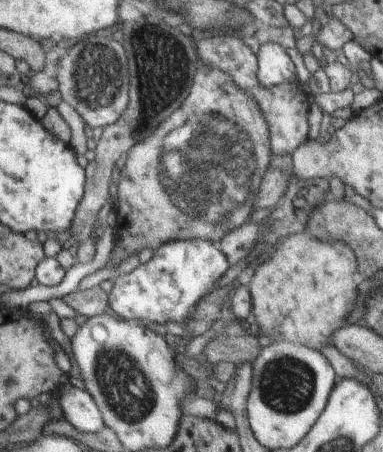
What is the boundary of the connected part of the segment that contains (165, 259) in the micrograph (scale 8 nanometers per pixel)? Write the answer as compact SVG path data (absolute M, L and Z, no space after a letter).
M173 241L154 252L153 257L129 274L117 277L107 295L111 313L123 319L140 322L168 322L184 325L194 312L197 302L218 287L221 275L229 269L229 257L210 241Z

